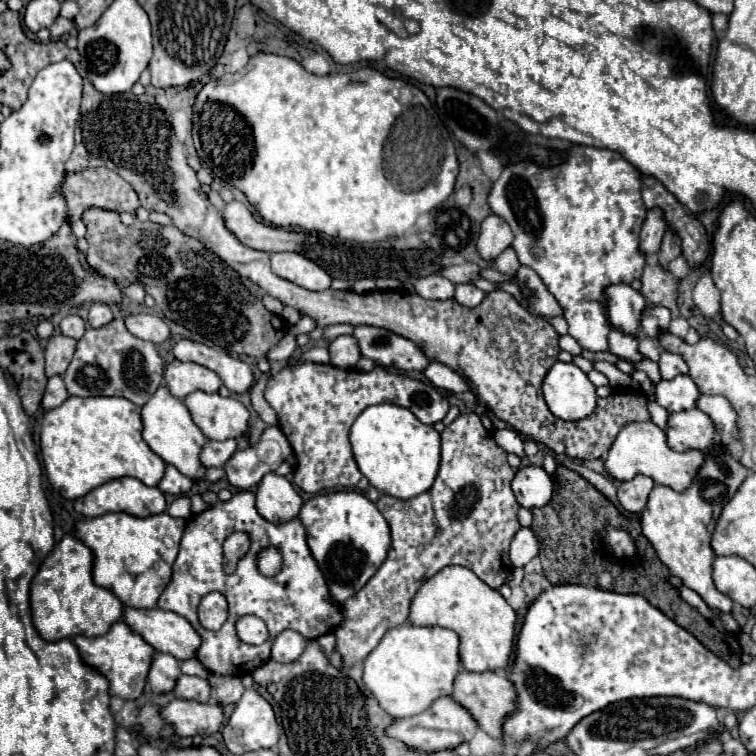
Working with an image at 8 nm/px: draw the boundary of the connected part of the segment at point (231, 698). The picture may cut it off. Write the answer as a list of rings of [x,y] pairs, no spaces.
[[[211,674],[209,676],[209,684],[211,684],[211,698],[221,704],[237,704],[239,698],[243,696],[245,688],[241,684],[241,678],[237,676],[219,676],[219,674]]]

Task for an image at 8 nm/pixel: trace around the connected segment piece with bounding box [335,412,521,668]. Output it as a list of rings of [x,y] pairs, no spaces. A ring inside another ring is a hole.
[[[475,412],[461,414],[455,422],[445,426],[441,432],[441,466],[435,478],[435,484],[423,492],[421,496],[401,500],[383,494],[377,500],[377,508],[387,518],[391,532],[391,547],[387,560],[377,570],[377,574],[343,604],[343,622],[335,630],[337,636],[337,652],[343,658],[343,668],[351,668],[353,664],[365,660],[365,656],[379,644],[383,634],[399,624],[407,622],[409,604],[419,590],[419,586],[435,576],[441,568],[459,564],[473,570],[489,588],[499,590],[505,584],[511,562],[509,562],[509,544],[513,536],[519,532],[521,524],[517,520],[519,504],[511,492],[511,480],[515,470],[507,464],[507,452],[489,436],[481,418]]]

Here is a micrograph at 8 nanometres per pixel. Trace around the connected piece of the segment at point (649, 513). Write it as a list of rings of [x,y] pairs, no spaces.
[[[715,442],[711,448],[705,450],[703,466],[699,468],[695,480],[683,492],[675,492],[669,486],[655,484],[653,492],[649,494],[649,502],[641,512],[641,526],[647,540],[653,544],[659,560],[671,570],[671,574],[679,576],[683,584],[695,590],[709,608],[717,608],[721,612],[731,612],[731,598],[721,594],[711,578],[711,566],[715,554],[711,550],[711,534],[715,530],[717,518],[727,502],[727,496],[733,496],[741,482],[747,478],[749,470],[729,454],[727,446]]]

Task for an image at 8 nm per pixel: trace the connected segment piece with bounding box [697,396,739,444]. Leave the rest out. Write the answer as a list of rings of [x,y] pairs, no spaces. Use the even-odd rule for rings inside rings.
[[[699,396],[697,408],[701,412],[705,412],[713,420],[715,430],[721,436],[723,444],[729,444],[731,440],[739,438],[739,432],[737,432],[737,414],[731,408],[727,398],[723,398],[723,396]]]

